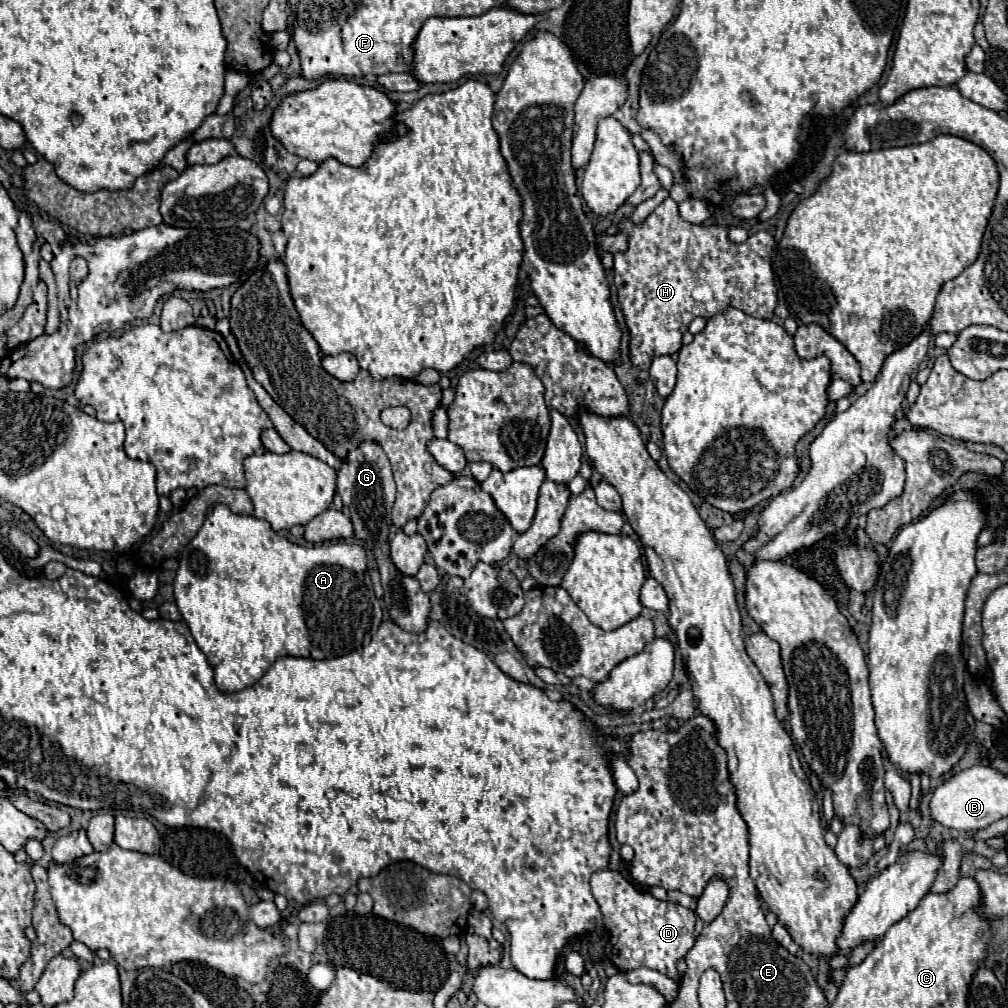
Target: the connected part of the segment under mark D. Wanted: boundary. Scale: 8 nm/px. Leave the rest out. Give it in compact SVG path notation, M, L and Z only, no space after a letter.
M603 869L591 875L591 893L601 907L603 923L615 941L615 949L619 951L611 955L611 963L623 973L649 967L679 983L681 973L677 963L695 943L695 911L677 903L659 901L651 893L635 889L621 873L611 869Z

